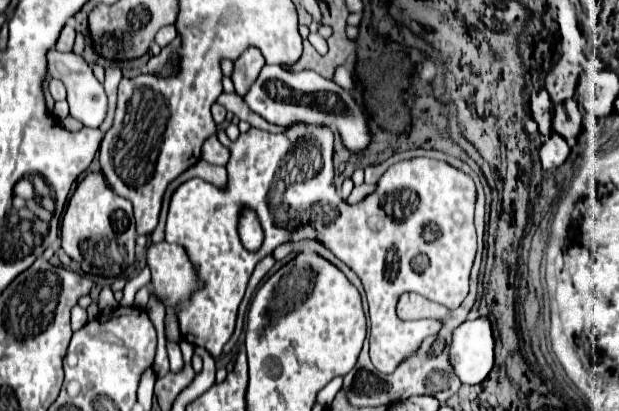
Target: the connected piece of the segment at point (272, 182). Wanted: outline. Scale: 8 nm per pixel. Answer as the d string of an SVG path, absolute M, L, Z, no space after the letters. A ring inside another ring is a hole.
M289 125L287 131L283 131L283 133L267 133L267 131L261 131L261 129L251 127L247 133L241 133L237 141L229 140L225 130L218 131L217 136L220 141L224 139L225 145L229 147L229 151L231 151L231 157L229 157L229 163L227 163L227 173L229 173L227 189L221 191L221 189L213 187L211 183L207 183L207 181L203 181L203 179L189 179L187 183L183 183L183 185L178 187L177 191L173 193L165 227L165 241L183 245L183 249L187 249L187 257L191 257L191 263L195 265L195 273L197 273L197 277L199 277L199 281L201 281L199 289L197 289L187 301L181 301L181 303L177 305L177 317L179 317L181 337L183 337L187 343L191 343L193 347L203 347L203 349L207 349L215 359L221 355L223 345L225 345L225 343L229 341L229 337L233 335L235 319L237 319L237 309L239 309L239 303L241 303L241 299L243 299L243 295L245 295L245 287L247 287L247 281L249 281L255 265L257 265L263 257L271 255L271 253L275 251L275 247L279 247L279 245L283 245L283 243L287 243L287 241L315 239L315 241L323 243L323 247L327 247L337 259L341 259L347 267L351 267L351 269L357 273L357 277L359 277L361 283L363 283L367 301L369 301L369 321L371 327L369 356L371 363L379 373L391 373L405 357L417 353L417 349L419 349L419 345L421 345L421 341L423 341L425 337L435 335L435 333L439 333L439 329L441 329L441 321L407 321L407 323L401 321L401 319L397 317L397 313L395 313L395 305L397 305L397 299L399 299L403 293L415 291L415 293L419 293L419 295L423 295L423 297L427 297L427 299L431 299L431 301L437 301L437 303L445 305L447 309L457 309L457 307L463 303L463 299L467 297L467 293L469 293L469 273L471 273L471 265L473 265L473 259L475 259L477 237L475 237L475 227L473 227L475 183L473 183L473 179L471 179L469 175L465 175L463 171L459 171L459 169L455 169L455 167L451 167L451 165L447 165L447 163L443 163L443 161L435 161L435 159L427 159L427 157L415 157L415 159L409 159L409 161L399 161L399 163L391 165L391 167L383 173L383 177L381 177L379 183L377 183L375 193L367 195L363 201L359 201L359 203L355 203L355 205L349 205L345 199L339 197L337 187L335 187L335 183L333 183L335 169L333 169L333 131L331 131L331 129L323 129L323 125ZM243 205L249 205L251 209L257 211L257 215L259 215L259 219L261 219L261 227L263 227L263 231L265 231L263 247L261 247L257 253L247 251L247 249L241 245L241 241L237 239L237 217L239 217L239 211L243 209ZM307 225L311 225L311 227L315 229L315 235L291 235L291 231L295 231L297 227L307 227ZM425 227L429 227L429 237L427 237L427 239L423 237Z

